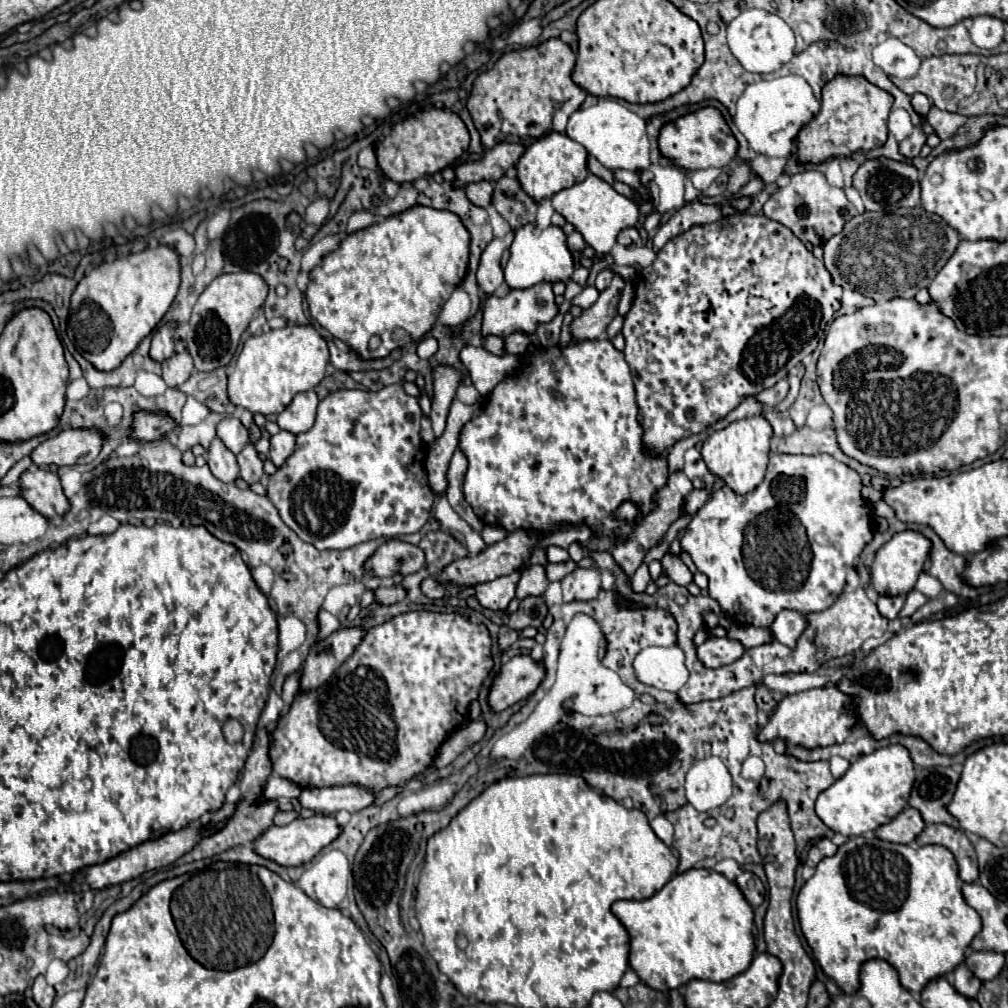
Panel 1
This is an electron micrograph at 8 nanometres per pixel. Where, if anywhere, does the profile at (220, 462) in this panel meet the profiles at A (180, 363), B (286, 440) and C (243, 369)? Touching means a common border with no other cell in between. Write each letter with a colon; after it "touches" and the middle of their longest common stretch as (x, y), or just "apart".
A: apart
B: apart
C: apart

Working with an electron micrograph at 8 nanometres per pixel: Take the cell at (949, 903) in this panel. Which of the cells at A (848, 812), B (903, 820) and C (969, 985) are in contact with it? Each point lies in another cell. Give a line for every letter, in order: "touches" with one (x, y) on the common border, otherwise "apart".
A: touches (862, 834)
B: touches (891, 841)
C: touches (955, 967)

